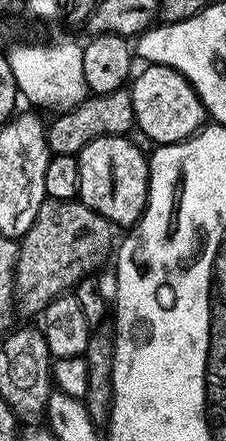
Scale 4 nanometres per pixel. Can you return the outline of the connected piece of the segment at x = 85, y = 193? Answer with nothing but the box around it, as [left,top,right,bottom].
[76,135,149,229]

